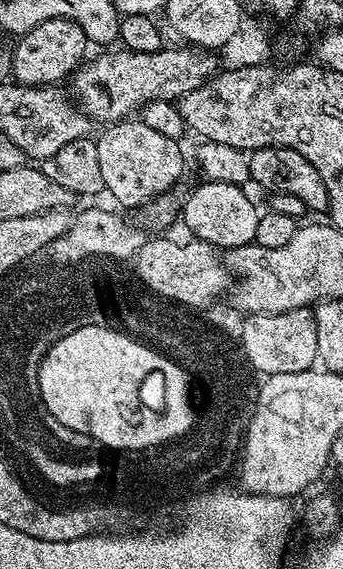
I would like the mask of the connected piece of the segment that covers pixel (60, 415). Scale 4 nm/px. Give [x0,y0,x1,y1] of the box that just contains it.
[40,326,193,451]

